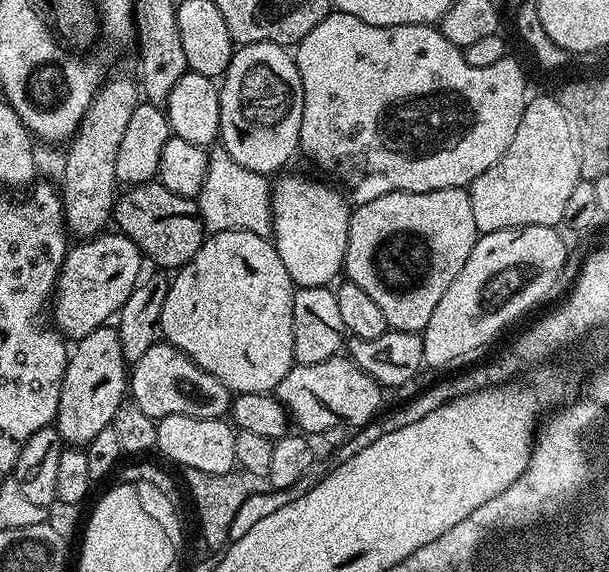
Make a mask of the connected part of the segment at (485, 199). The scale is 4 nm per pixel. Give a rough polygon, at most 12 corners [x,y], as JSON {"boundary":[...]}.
{"boundary":[[531,96],[508,151],[468,186],[479,234],[557,226],[578,145]]}

